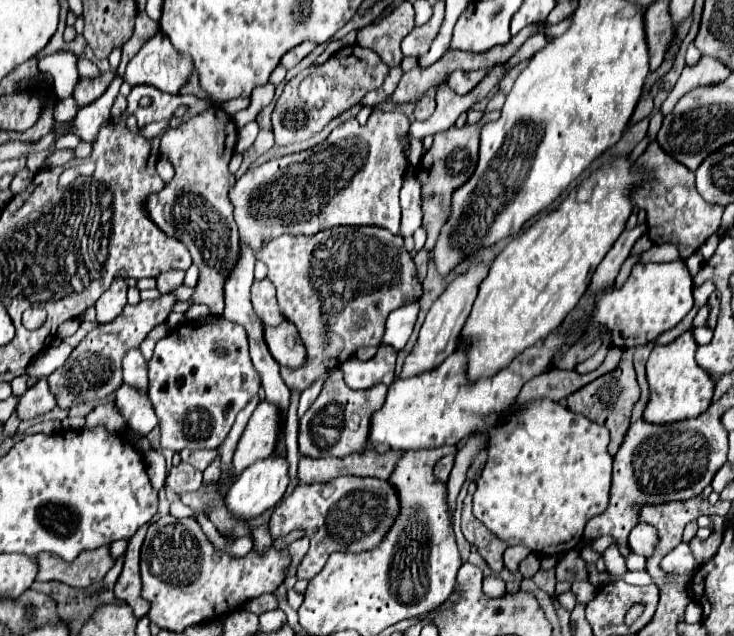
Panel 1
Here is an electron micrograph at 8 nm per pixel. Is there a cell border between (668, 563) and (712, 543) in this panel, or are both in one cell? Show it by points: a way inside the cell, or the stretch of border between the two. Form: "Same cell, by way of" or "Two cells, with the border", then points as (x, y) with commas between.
Two cells, with the border (688, 544), (690, 551), (694, 556), (694, 559), (696, 559), (696, 561), (701, 566)

